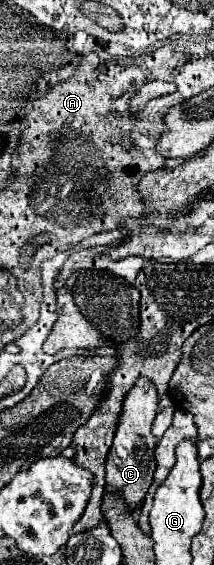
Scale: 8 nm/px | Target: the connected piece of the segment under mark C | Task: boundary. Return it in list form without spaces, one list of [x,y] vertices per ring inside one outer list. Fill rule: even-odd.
[[[139,379],[123,403],[119,427],[117,427],[113,445],[107,453],[107,475],[105,475],[107,479],[105,491],[121,495],[129,509],[137,509],[143,505],[147,489],[153,483],[153,473],[157,467],[153,451],[157,441],[151,433],[151,425],[157,411],[159,411],[159,399],[157,399],[155,387],[151,385],[149,379]]]

